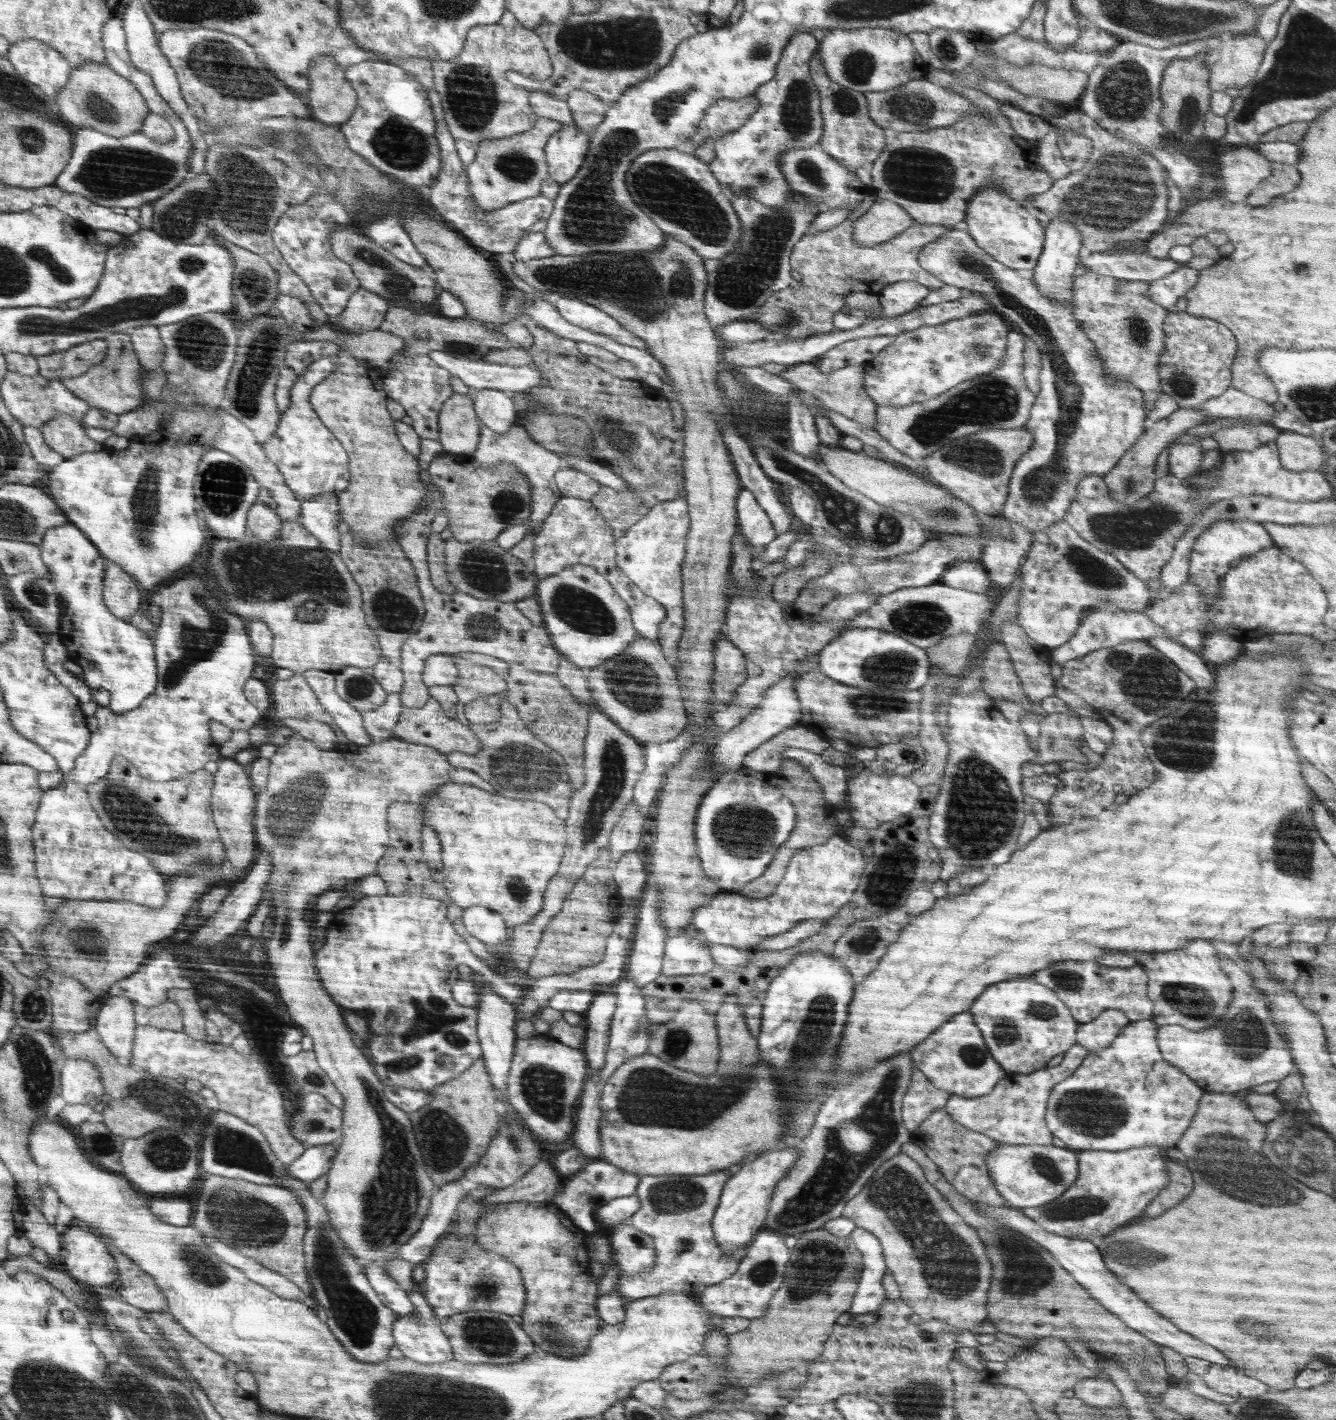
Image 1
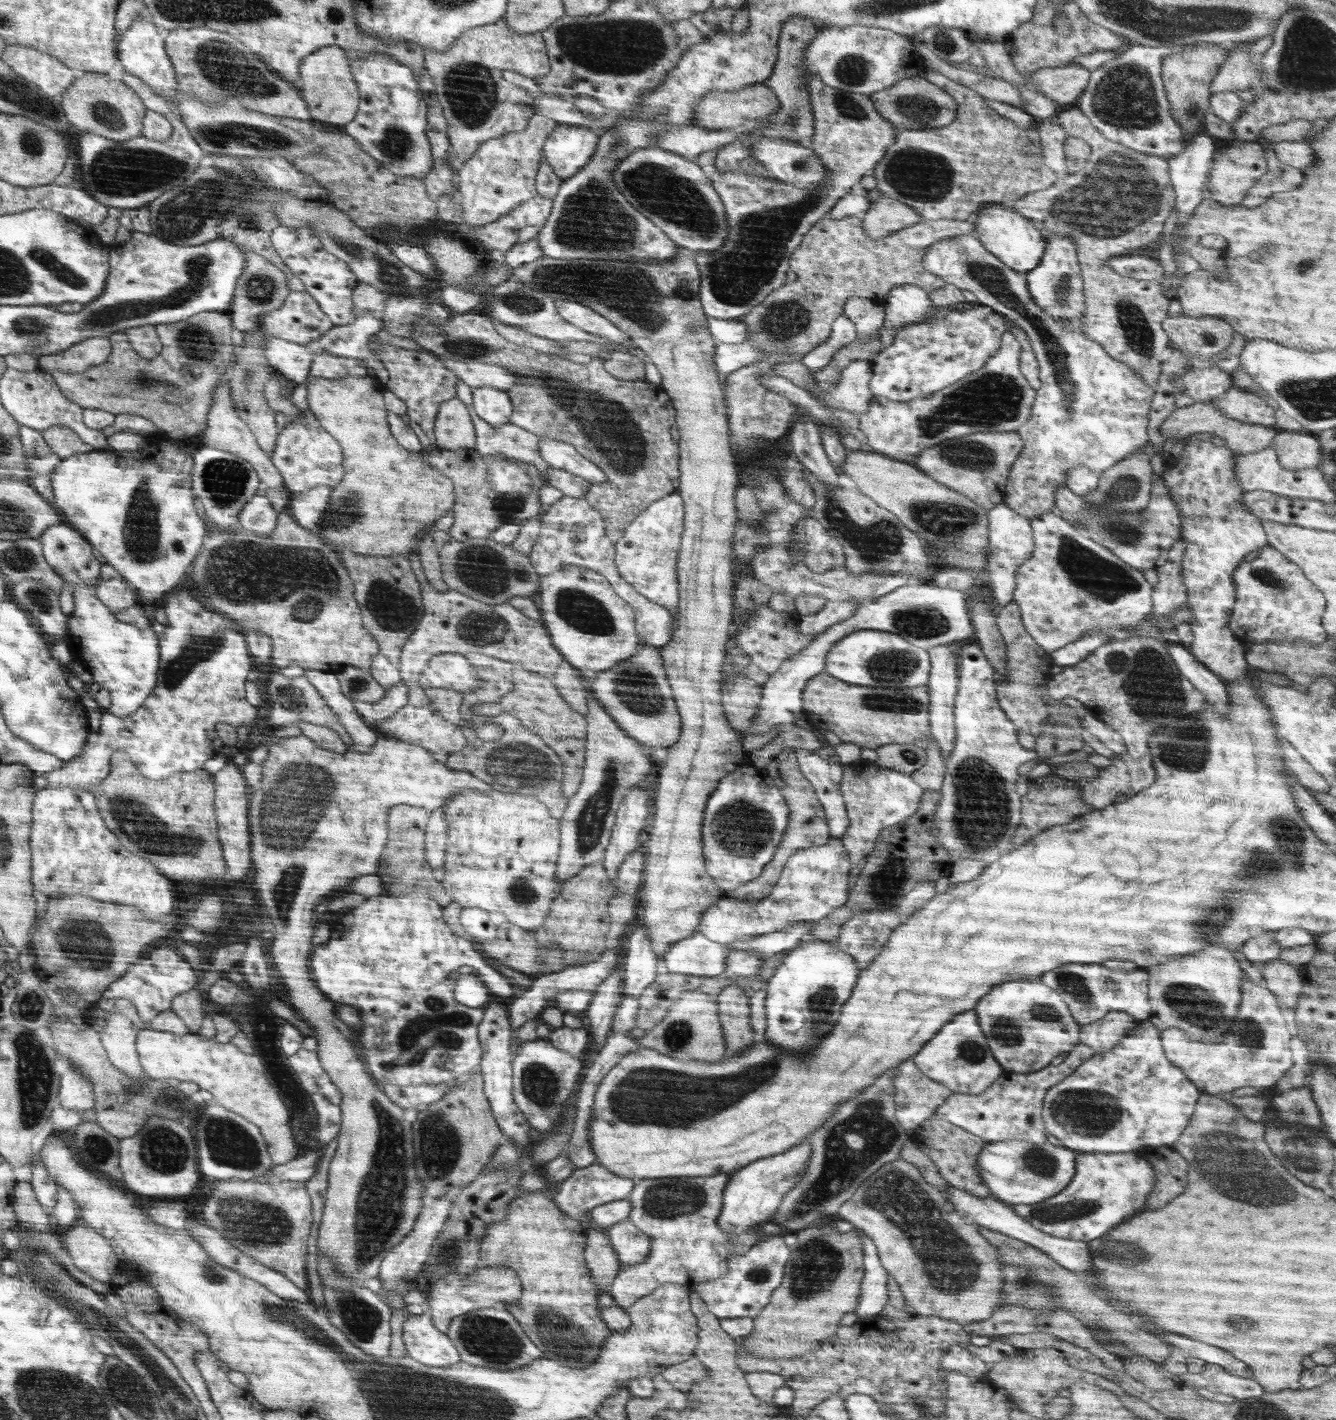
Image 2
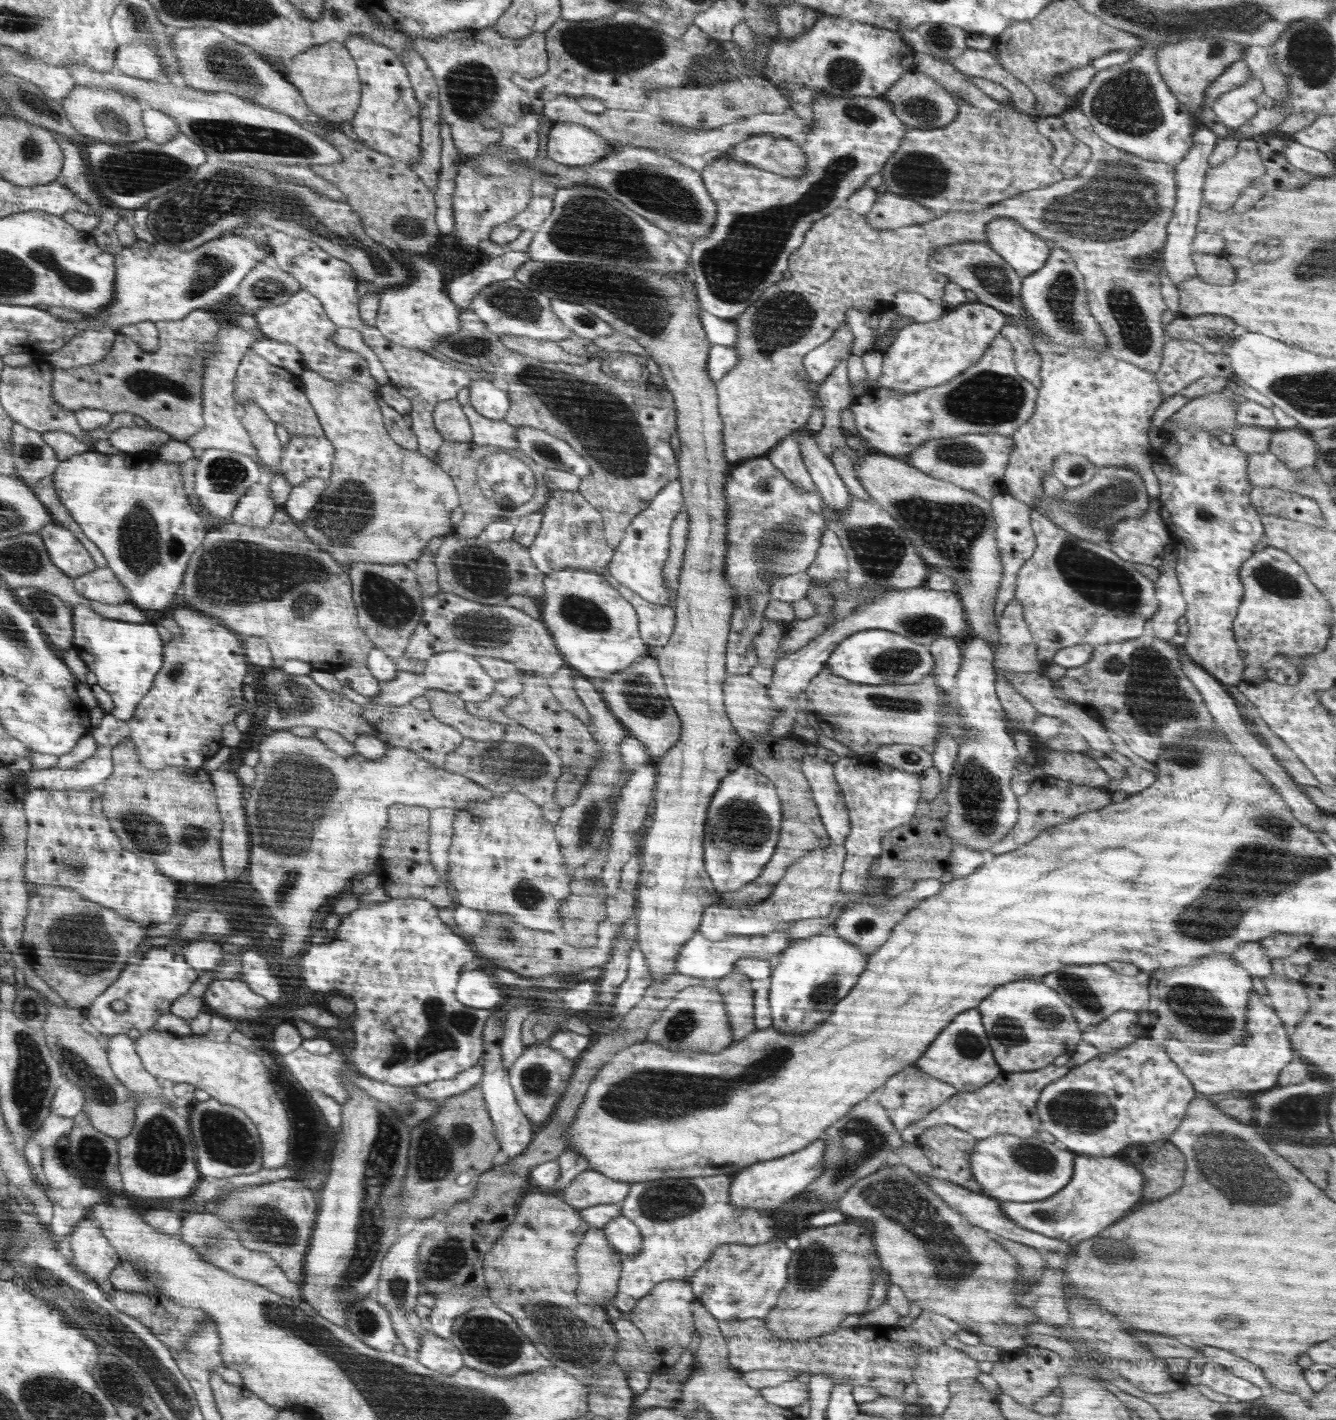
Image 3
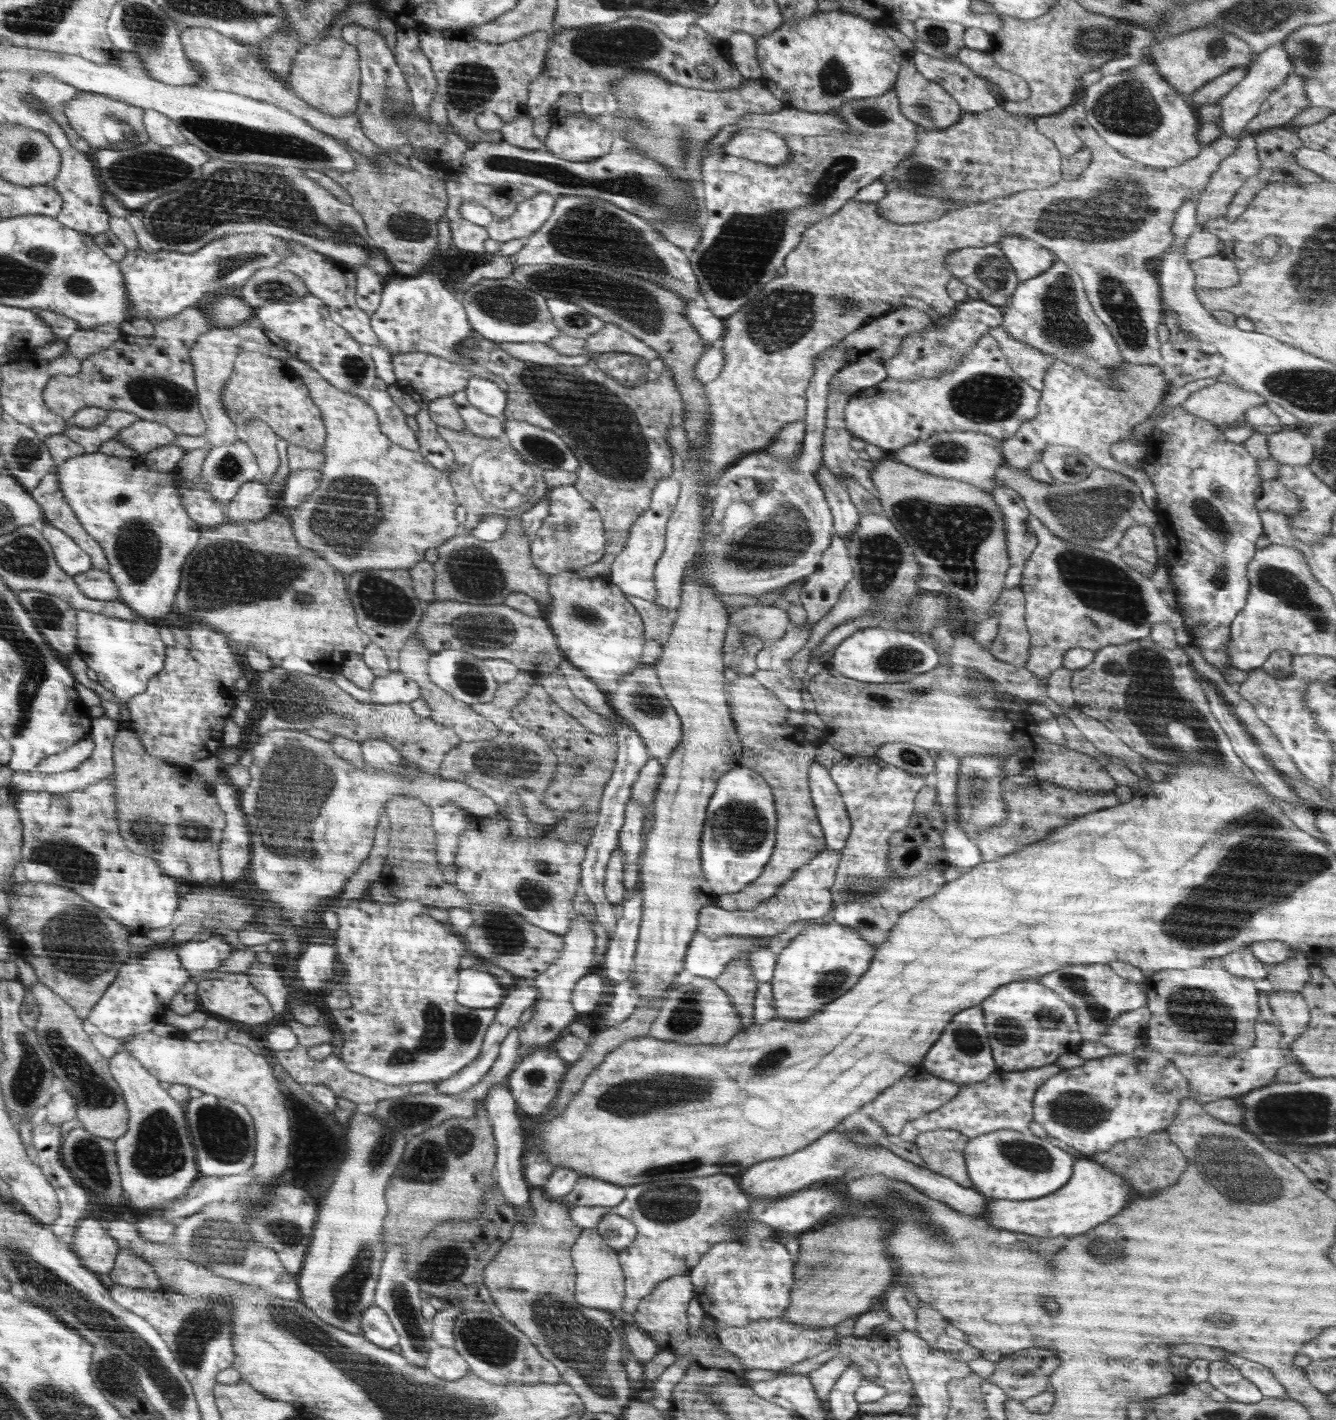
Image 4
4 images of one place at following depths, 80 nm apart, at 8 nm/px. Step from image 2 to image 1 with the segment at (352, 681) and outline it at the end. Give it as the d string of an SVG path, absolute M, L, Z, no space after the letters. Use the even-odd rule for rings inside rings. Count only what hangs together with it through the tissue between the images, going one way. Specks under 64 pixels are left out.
M346 667L336 671L335 676L337 694L362 714L376 710L389 697L374 676L361 668Z

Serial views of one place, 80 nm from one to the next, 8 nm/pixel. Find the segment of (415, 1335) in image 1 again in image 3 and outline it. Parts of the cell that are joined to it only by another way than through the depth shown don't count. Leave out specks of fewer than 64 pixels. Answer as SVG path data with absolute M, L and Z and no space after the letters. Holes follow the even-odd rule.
M429 1328L426 1331L421 1340L420 1354L415 1358L417 1361L425 1368L434 1369L444 1375L454 1374L464 1367L461 1352L450 1340L434 1335Z

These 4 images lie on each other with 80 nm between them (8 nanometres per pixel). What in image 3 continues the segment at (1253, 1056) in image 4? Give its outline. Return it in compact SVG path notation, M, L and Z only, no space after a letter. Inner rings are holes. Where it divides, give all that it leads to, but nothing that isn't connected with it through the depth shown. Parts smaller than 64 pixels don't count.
M1255 989L1251 992L1246 1024L1246 1032L1250 1032L1250 1036L1244 1042L1232 1048L1204 1053L1192 1051L1176 1037L1170 1037L1165 1042L1164 1047L1170 1060L1180 1066L1180 1070L1190 1078L1196 1092L1210 1095L1233 1090L1248 1092L1272 1088L1277 1084L1280 1071L1296 1057L1286 1028L1278 1018L1275 1008L1262 999Z

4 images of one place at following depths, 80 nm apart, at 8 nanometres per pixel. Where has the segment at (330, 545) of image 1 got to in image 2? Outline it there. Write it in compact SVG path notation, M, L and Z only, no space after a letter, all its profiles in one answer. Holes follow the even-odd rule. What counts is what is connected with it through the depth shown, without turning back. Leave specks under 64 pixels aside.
M326 486L294 493L290 497L290 515L302 528L309 529L316 535L321 530L319 524L323 522L323 514L330 502L331 489Z

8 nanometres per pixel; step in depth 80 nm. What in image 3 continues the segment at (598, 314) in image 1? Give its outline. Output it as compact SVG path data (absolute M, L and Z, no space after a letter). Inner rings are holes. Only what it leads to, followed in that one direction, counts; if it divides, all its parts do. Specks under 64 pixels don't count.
M552 299L553 314L559 316L574 335L586 337L590 340L606 336L614 332L614 327L598 318L596 314L584 308L581 304L567 300Z

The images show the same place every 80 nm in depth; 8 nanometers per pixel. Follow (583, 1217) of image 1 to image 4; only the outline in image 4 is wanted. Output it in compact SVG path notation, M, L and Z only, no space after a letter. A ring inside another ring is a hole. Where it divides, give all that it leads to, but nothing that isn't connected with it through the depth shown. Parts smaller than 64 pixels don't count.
M579 1175L574 1188L563 1196L568 1206L616 1207L625 1200L626 1188L622 1185L600 1180L595 1176Z

